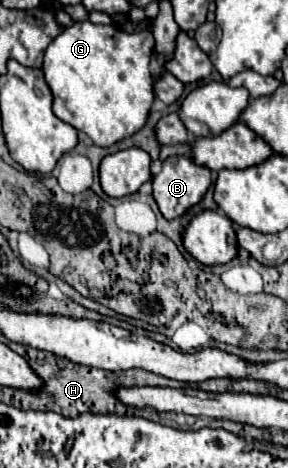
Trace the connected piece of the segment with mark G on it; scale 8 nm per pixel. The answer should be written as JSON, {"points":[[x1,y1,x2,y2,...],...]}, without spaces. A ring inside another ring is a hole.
{"points":[[89,20,77,22,69,28,65,28,63,34,59,34,45,50,45,62,43,62,43,74,53,90,55,102,53,112,67,124,71,124,75,130,85,132,93,144,97,146,113,146,121,142,123,138,135,134,141,130,147,122,151,104,155,102,153,94,153,74,149,70,153,60,153,48,155,38,151,30,139,30,139,32,125,32,113,24,101,26,93,24]]}

